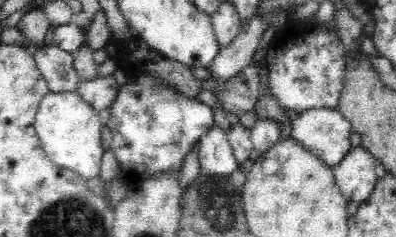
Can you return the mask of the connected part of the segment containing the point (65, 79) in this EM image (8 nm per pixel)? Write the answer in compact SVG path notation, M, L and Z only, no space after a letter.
M48 42L42 48L33 50L33 57L50 92L76 90L79 77L74 69L72 52L64 51Z

